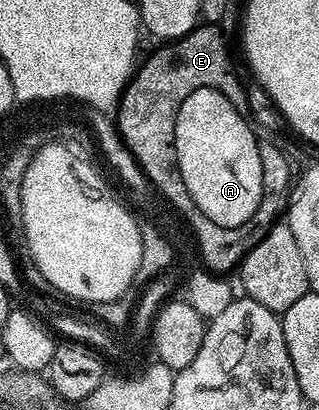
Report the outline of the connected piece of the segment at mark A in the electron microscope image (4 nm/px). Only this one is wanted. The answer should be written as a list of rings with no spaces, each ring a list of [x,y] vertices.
[[[213,86],[191,92],[177,112],[175,142],[181,176],[184,177],[185,186],[204,218],[218,226],[246,226],[247,221],[257,212],[259,201],[263,198],[261,142],[255,139],[251,128],[253,129],[252,123],[239,114],[236,103],[227,99]]]

